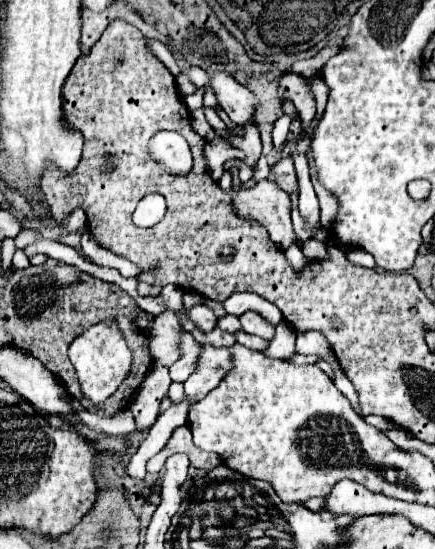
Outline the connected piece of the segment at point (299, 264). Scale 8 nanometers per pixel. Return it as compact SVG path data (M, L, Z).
M292 242L292 245L285 250L285 257L291 266L296 266L296 270L304 268L304 264L308 264L308 258L302 254L302 250L298 248L296 242Z

